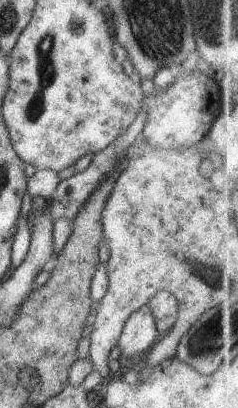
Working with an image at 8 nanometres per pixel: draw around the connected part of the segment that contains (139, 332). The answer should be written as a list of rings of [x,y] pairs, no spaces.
[[[145,304],[134,311],[123,326],[117,343],[120,347],[120,359],[135,355],[136,362],[143,360],[159,336],[162,337],[157,329],[153,312],[149,304]]]

